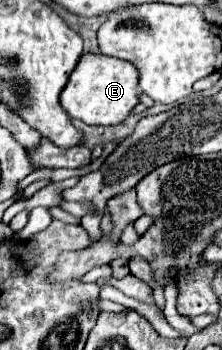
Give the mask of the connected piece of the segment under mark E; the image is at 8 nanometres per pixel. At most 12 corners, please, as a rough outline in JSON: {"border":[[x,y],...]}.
{"border":[[85,52],[61,106],[93,126],[139,102],[133,64]]}

